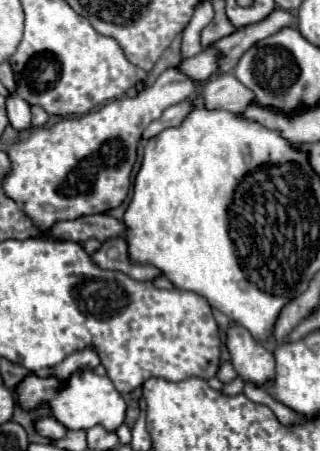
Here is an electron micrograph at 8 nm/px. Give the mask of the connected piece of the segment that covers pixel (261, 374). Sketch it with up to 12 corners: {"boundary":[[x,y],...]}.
{"boundary":[[232,324],[226,348],[246,382],[274,376],[274,356],[244,326]]}

